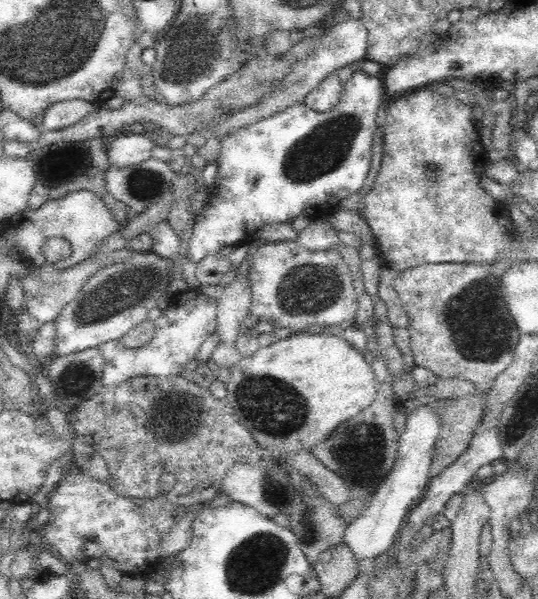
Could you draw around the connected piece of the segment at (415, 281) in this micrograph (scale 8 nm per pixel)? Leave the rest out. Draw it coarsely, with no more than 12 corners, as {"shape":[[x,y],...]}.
{"shape":[[382,266],[416,368],[480,396],[522,336],[490,266]]}

